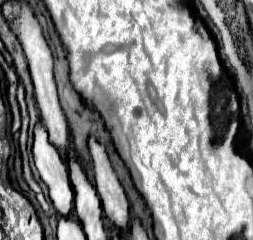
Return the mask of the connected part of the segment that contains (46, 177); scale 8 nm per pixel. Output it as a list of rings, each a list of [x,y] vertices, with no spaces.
[[[43,124],[35,126],[35,142],[33,142],[33,160],[41,174],[41,180],[47,182],[49,198],[55,210],[61,216],[69,216],[73,210],[73,188],[69,182],[67,164],[55,150],[55,146],[47,138],[47,130]]]

